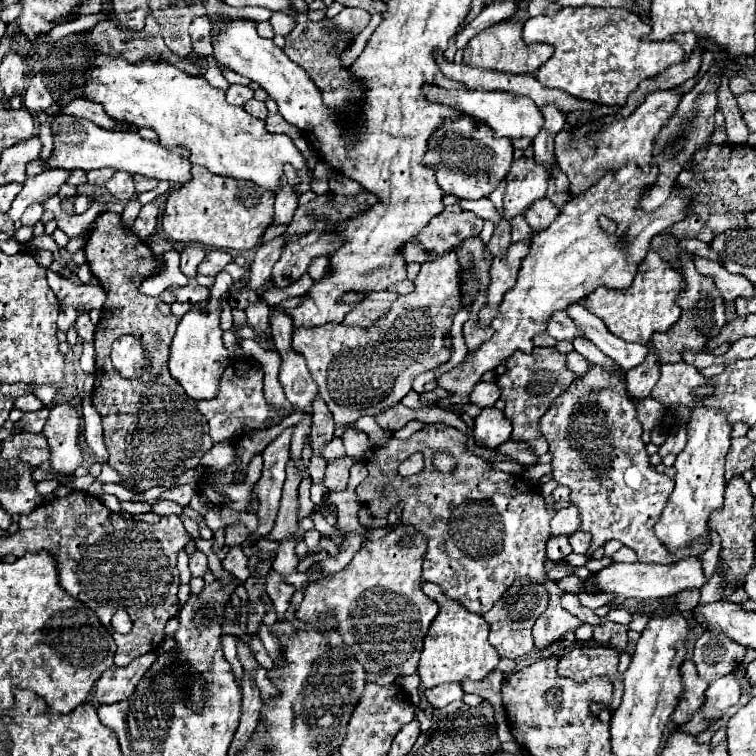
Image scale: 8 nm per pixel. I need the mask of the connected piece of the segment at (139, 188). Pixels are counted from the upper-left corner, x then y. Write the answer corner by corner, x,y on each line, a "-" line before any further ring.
134,175
134,185
136,193
144,193
144,191
152,191
158,181
156,179
148,179
148,177
142,177
142,175

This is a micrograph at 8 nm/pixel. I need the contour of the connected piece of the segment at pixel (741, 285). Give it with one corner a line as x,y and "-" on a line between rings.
692,257
694,259
694,265
696,269
714,279
720,295
724,301
734,301
736,297
752,297
754,295
754,285
744,277
744,275
732,275
728,273
722,263
718,261
710,261
710,259
704,259
704,257

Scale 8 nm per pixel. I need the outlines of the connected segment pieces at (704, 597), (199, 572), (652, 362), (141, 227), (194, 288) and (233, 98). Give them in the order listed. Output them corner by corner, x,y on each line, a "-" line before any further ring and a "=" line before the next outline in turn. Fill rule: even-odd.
714,573
714,577
710,579
710,583
700,589
700,593
702,593
702,595
700,595
700,603
702,603
702,605
708,605
708,603
712,603
712,601
720,601
722,589
724,589
724,579
722,579
718,573
=
196,551
190,557
190,573
192,573
192,577
204,577
208,573
208,561
202,551
=
648,353
648,359
640,367
634,367
632,371
628,371
626,375
630,399
634,403
646,399
654,389
654,385
658,383
658,377
660,377
660,363
654,353
=
158,201
142,205
140,215
136,217
136,221
132,225
132,233
138,235
140,239
146,239
148,235
152,235
156,231
156,225
158,225
158,221
156,221
158,213
160,213
160,203
=
190,283
190,285
184,285
184,287
172,285
172,287
168,287
168,291
174,293
178,301
188,301
188,303
204,305
204,301
208,299
208,289
198,285
198,283
=
230,85
226,91
226,101
232,105
244,105
252,97
254,97
254,91
246,85

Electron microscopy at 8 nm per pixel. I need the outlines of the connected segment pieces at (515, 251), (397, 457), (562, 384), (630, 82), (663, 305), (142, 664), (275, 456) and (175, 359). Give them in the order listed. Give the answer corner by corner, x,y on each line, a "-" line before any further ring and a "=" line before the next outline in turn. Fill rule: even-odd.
512,243
510,249
504,255
498,255
492,259
490,267
490,285
488,285
488,295
486,303
480,309
478,323
480,325
490,325
490,321
496,317
496,311
502,303
502,297
506,291
510,291
516,285
518,269
522,265
522,259
528,255
528,245
526,243
=
432,423
426,425
422,431
414,433
410,439
396,439
388,437
388,441
374,449
376,453
366,461
368,467
368,477
356,487
356,493
362,501
364,507
372,511
374,517
382,519
388,515
392,507
402,509
402,523
412,525
416,531
420,531
426,539
428,551
424,555
422,563
422,579
432,581
442,587
442,591
450,597
456,599
460,605
464,605
468,611
476,615
484,615
488,609
494,607
494,601
512,587
516,579
532,579
532,581
542,581
546,591
556,599
556,609
546,609
544,615
540,615
534,623
532,635
534,635
534,647
544,649
554,641
564,639
566,631
574,631
582,621
568,613
566,609
560,607
560,595
562,591
550,581
544,573
544,561
546,561
546,541
552,537
550,533
550,519
554,513
546,509
546,503
542,497
538,497
536,487
528,485
520,475
510,475
502,471
494,471
488,467
488,463
476,455
472,455
466,449
466,435
454,427
448,427
444,423
-
412,453
422,453
430,463
426,463
424,471
412,475
412,477
402,477
398,473
400,463
410,457
-
436,453
448,453
450,457
456,459
456,467
452,473
442,473
440,469
434,467
434,455
=
534,347
532,353
516,351
506,359
508,371
496,379
496,385
500,389
500,399
504,401
504,415
512,423
512,441
526,443
528,449
534,451
534,455
544,455
548,451
548,443
538,431
538,421
548,411
552,401
568,389
568,385
576,379
572,371
564,367
564,357
554,347
=
562,7
556,15
542,15
542,17
530,17
524,23
524,43
550,43
554,45
554,55
548,59
540,69
536,79
544,87
562,89
570,93
572,97
602,103
602,105
624,105
626,97
644,81
650,77
656,77
664,73
674,63
684,61
684,49
676,41
642,41
642,37
650,33
650,25
644,23
636,13
626,11
622,7
=
648,251
628,289
598,287
598,291
592,291
592,295
586,297
586,309
598,315
608,325
608,331
616,333
616,337
648,345
654,331
668,331
668,327
680,319
680,307
676,299
684,291
682,283
684,277
678,271
674,271
656,251
=
148,653
136,657
128,667
116,667
116,665
110,667
96,683
96,699
100,704
113,704
128,699
134,693
146,669
154,661
156,661
156,653
154,655
=
292,427
284,429
270,445
264,449
264,471
260,481
254,485
254,493
260,499
260,509
258,509
258,519
260,525
256,529
256,535
264,537
276,521
276,513
280,507
280,497
282,497
282,485
286,479
284,467
290,457
290,441
292,441
=
222,271
214,277
214,285
210,287
210,299
206,303
206,309
200,305
192,305
192,309
180,319
176,335
170,345
170,375
182,385
182,389
192,399
212,399
212,395
218,393
218,381
222,371
228,367
230,357
228,351
222,345
222,329
220,329
220,311
222,311
222,295
230,291
232,277

